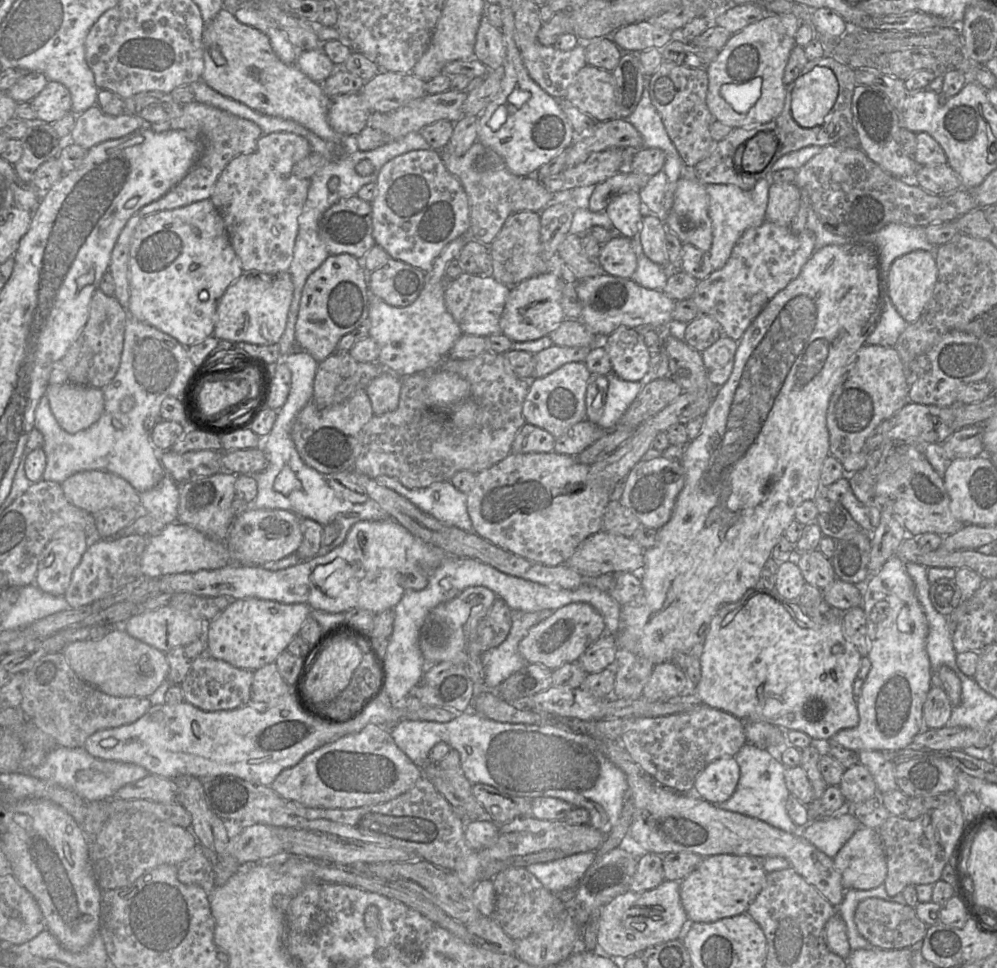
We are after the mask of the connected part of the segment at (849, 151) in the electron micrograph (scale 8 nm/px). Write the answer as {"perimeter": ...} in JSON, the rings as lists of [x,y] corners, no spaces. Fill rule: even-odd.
{"perimeter":[[[834,144],[823,147],[819,154],[796,171],[794,183],[801,190],[801,195],[802,192],[806,192],[810,206],[824,228],[833,234],[845,237],[870,234],[891,223],[926,227],[932,223],[955,221],[960,216],[979,208],[970,192],[964,188],[950,194],[933,195],[914,182],[901,181],[885,172],[860,147],[852,148]]]}

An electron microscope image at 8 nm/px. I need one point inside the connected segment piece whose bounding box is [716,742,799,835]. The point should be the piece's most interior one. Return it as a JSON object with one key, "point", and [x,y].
{"point":[761,792]}

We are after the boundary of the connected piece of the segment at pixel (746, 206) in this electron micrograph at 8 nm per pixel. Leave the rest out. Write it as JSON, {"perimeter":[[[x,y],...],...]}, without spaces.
{"perimeter":[[[770,177],[758,180],[750,190],[743,190],[734,184],[705,185],[709,198],[708,214],[713,229],[713,242],[708,252],[714,271],[724,267],[734,245],[747,229],[758,227],[766,221],[770,185]]]}

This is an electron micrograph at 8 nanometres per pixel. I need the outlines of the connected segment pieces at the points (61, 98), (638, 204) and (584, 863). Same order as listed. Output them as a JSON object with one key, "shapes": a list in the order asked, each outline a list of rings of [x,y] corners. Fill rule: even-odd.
{"shapes":[[[[48,81],[30,104],[36,114],[36,119],[53,124],[71,112],[72,99],[69,90],[63,84]]],[[[639,192],[616,196],[606,208],[613,230],[630,239],[637,239],[643,217],[647,215]]],[[[589,851],[550,862],[531,864],[526,869],[546,889],[554,893],[568,888],[577,888],[587,869],[595,860],[595,852]]]]}

